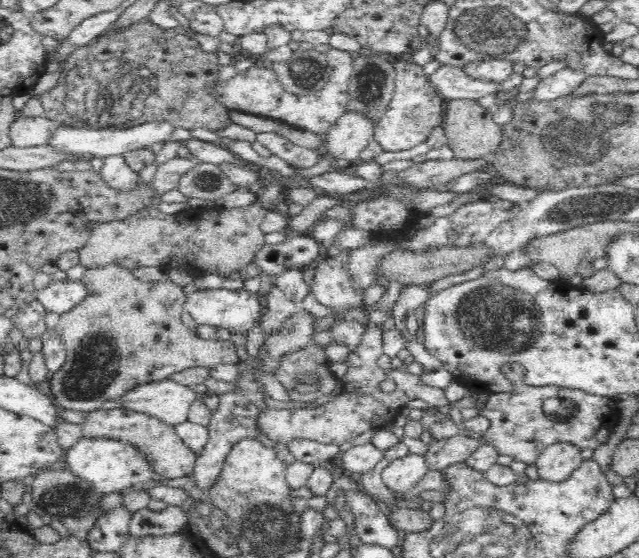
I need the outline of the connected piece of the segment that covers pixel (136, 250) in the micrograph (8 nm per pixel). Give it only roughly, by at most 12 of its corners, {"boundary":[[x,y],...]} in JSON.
{"boundary":[[154,204],[91,223],[86,268],[231,275],[265,244],[267,210]]}

